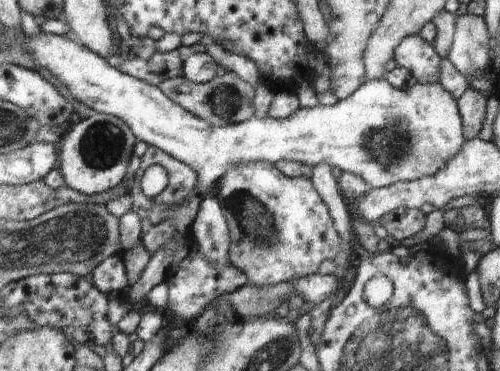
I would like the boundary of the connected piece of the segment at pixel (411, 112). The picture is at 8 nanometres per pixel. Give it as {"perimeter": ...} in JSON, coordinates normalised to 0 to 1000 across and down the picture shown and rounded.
{"perimeter":[[[76,92],[76,97],[40,97],[44,129],[60,156],[80,173],[84,183],[100,189],[108,210],[128,221],[140,237],[140,253],[172,280],[186,299],[240,318],[260,345],[274,380],[288,380],[296,394],[324,404],[336,420],[380,447],[396,474],[396,518],[392,534],[372,534],[364,555],[308,555],[296,571],[296,593],[304,604],[340,598],[360,631],[380,625],[388,588],[400,561],[396,547],[414,526],[412,518],[430,501],[460,453],[472,442],[504,437],[540,437],[548,445],[560,431],[604,437],[612,447],[632,447],[652,437],[662,453],[678,453],[684,466],[696,464],[720,474],[740,504],[762,507],[784,496],[838,485],[866,474],[920,410],[930,388],[922,315],[916,299],[914,270],[908,267],[878,221],[872,226],[840,226],[830,221],[824,237],[786,237],[770,213],[732,218],[702,259],[676,270],[664,286],[636,280],[624,291],[596,291],[578,318],[548,321],[540,313],[510,315],[490,329],[428,340],[412,323],[386,313],[364,286],[350,280],[320,237],[266,210],[240,194],[232,181],[218,178],[196,146],[182,140],[152,105],[138,97],[108,92]]]}

